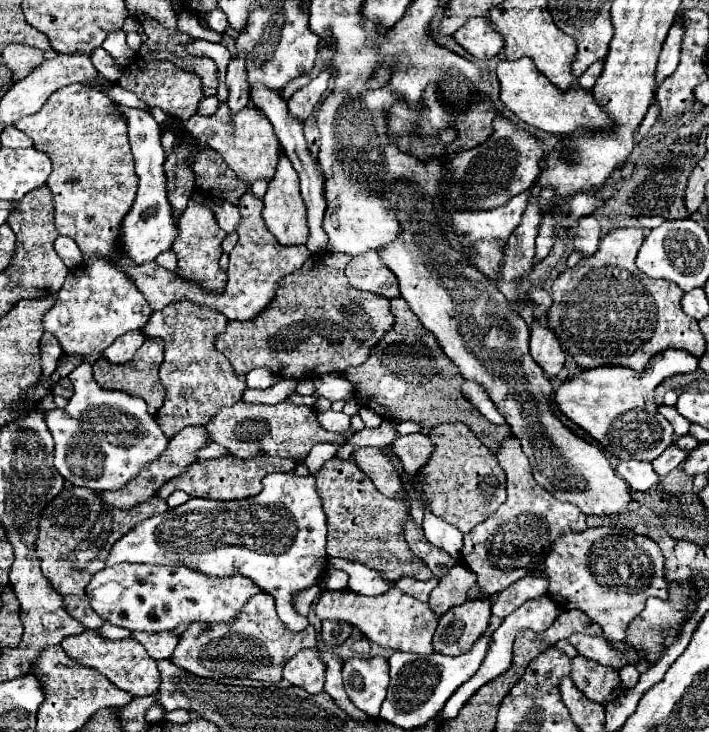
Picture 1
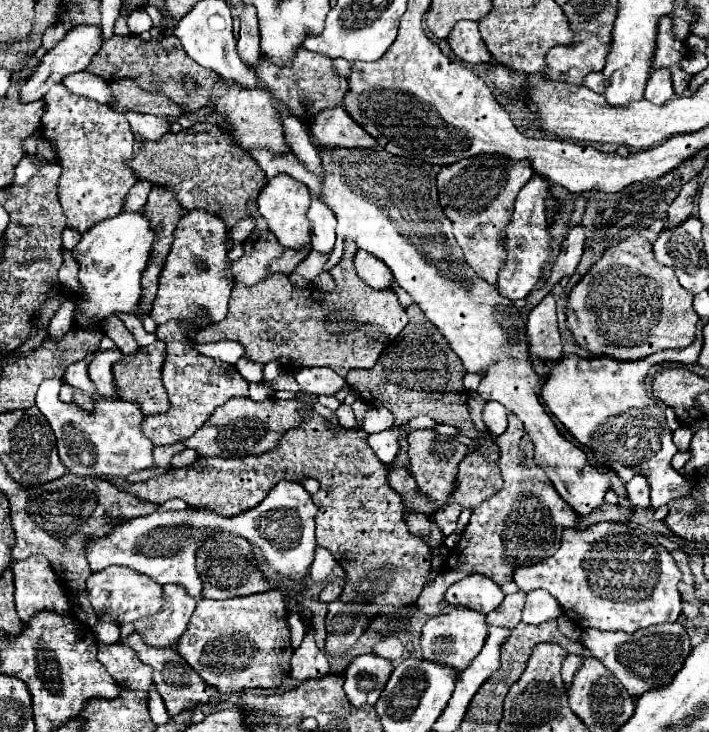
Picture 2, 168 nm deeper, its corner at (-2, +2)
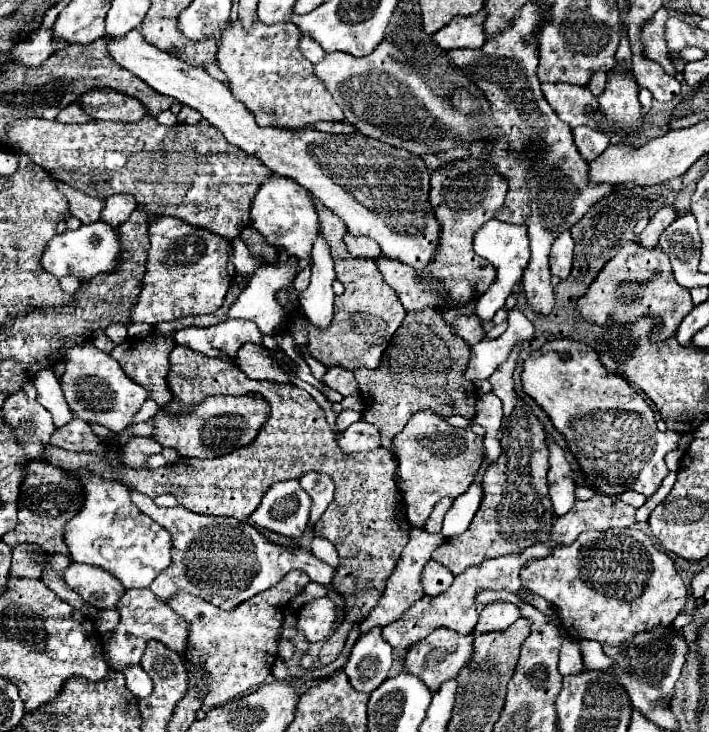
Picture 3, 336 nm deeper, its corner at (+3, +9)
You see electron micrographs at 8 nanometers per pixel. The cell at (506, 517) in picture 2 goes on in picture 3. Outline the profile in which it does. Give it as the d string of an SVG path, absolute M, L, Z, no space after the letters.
M516 346L508 354L508 358L496 368L496 372L488 378L492 384L492 392L502 400L504 406L504 418L502 418L504 436L500 440L502 456L496 464L492 464L486 470L482 480L484 500L468 530L454 538L446 538L444 544L438 546L438 550L434 550L432 556L436 562L444 564L454 576L462 574L462 570L474 564L484 562L486 558L514 554L526 550L536 542L546 542L546 536L550 534L554 522L550 510L548 484L546 484L546 472L550 468L546 432L542 422L530 410L530 406L514 392L512 372L516 368L518 354L520 348Z

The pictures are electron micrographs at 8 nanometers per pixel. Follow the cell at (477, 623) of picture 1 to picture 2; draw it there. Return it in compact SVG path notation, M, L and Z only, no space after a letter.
M455 607L451 613L435 615L423 625L423 635L421 635L423 659L445 663L445 665L455 667L457 671L463 671L479 655L487 637L487 629L489 625L485 621L485 613L475 611L475 609Z

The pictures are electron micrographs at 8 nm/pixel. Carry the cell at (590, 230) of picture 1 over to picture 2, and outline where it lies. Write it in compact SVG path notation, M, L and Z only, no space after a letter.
M575 225L569 235L565 237L563 241L563 249L555 261L555 269L549 277L549 283L557 283L563 275L573 275L575 267L579 265L581 261L581 255L583 255L583 247L585 247L585 231L581 225Z

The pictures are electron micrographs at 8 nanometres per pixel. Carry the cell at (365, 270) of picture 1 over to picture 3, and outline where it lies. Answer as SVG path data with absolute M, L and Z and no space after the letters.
M346 234L344 236L344 244L348 248L348 252L352 256L364 256L364 258L378 258L382 254L378 242L374 242L372 238L366 238L366 236L354 236L354 234Z

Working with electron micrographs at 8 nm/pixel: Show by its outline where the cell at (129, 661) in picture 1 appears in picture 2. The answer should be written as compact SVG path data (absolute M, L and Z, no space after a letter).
M113 643L113 645L99 645L97 659L107 669L107 673L117 681L119 687L135 689L135 691L149 691L151 681L151 667L139 661L135 649Z

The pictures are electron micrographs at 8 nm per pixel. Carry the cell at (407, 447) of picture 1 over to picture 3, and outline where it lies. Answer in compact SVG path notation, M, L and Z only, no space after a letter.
M420 410L414 416L410 416L404 430L394 436L392 448L398 460L406 516L412 522L412 526L418 528L426 524L434 504L440 498L456 498L472 484L482 464L484 450L482 436L474 434L472 430L450 426L444 416L438 416L432 410Z

